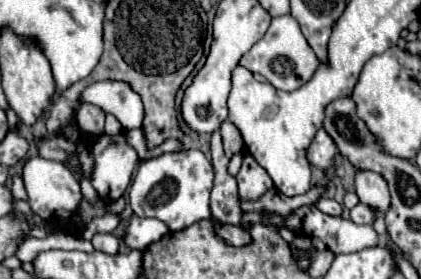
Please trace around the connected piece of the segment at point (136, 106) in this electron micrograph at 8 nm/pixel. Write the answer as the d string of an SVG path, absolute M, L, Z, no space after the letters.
M117 80L95 82L83 90L81 102L95 104L103 108L107 114L113 114L121 122L123 130L139 128L143 122L141 98L125 82Z

